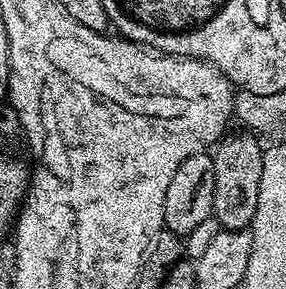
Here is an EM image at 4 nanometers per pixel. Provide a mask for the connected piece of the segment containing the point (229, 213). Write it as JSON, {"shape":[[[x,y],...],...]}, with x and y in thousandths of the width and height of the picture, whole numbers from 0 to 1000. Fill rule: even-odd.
{"shape":[[[832,457],[776,471],[738,529],[752,578],[745,751],[773,792],[867,796],[885,772],[892,716],[906,716],[906,619],[920,619],[920,502],[881,457]]]}

